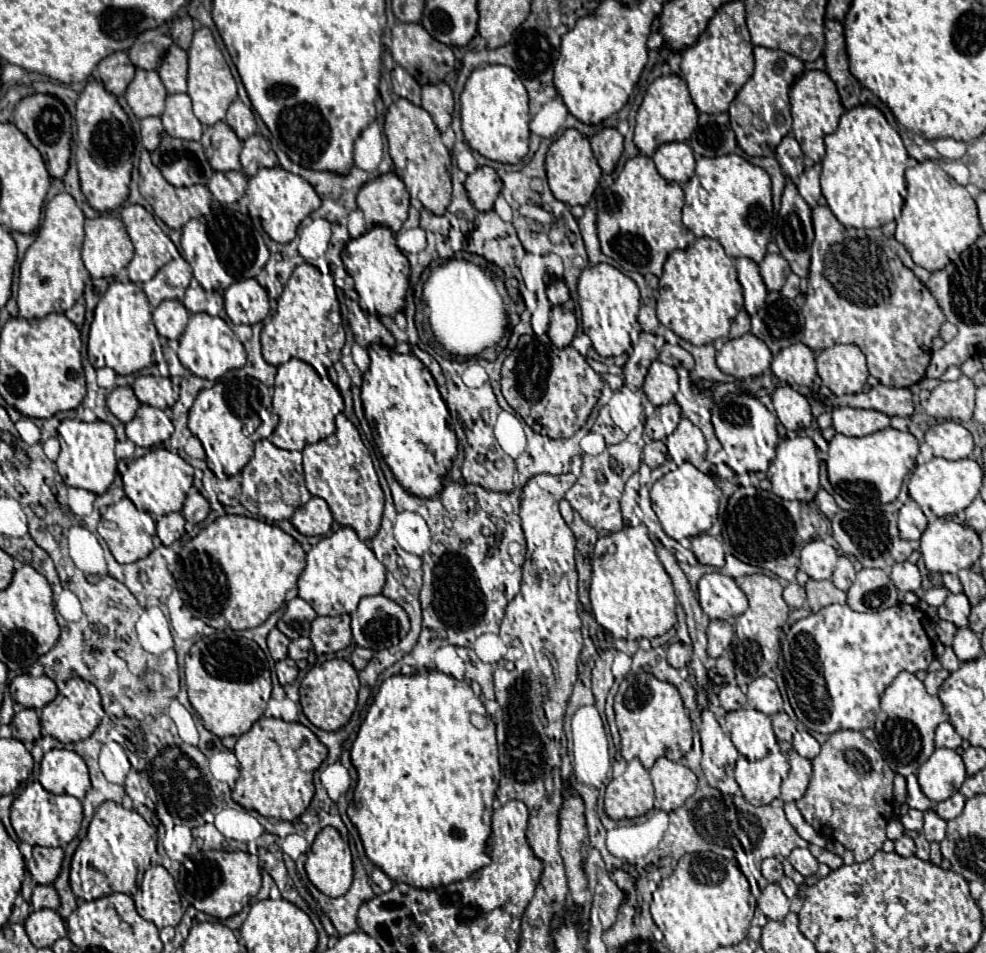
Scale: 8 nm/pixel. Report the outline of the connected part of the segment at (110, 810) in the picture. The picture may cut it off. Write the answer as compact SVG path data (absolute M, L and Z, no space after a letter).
M104 802L94 812L84 840L78 844L70 864L70 888L76 898L86 902L122 892L134 896L140 876L150 868L150 856L156 850L156 828L136 810L126 810L116 802Z

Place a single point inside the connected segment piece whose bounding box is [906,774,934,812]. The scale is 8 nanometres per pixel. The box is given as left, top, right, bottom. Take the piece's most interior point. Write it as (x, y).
(916, 799)

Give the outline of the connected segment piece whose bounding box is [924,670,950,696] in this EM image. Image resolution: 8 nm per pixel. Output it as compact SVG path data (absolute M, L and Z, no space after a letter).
M938 670L938 672L928 672L926 674L926 678L924 678L924 686L926 686L926 690L928 690L928 694L936 694L938 692L938 688L940 688L940 684L944 682L944 678L948 676L950 672L948 670Z

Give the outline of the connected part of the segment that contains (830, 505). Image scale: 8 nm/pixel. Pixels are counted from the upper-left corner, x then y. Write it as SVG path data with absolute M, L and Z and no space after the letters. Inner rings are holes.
M820 488L820 490L818 490L818 494L816 494L816 504L818 504L820 512L822 512L822 514L826 514L828 518L832 518L832 516L834 516L834 512L838 510L838 506L836 506L834 498L832 498L824 488Z

